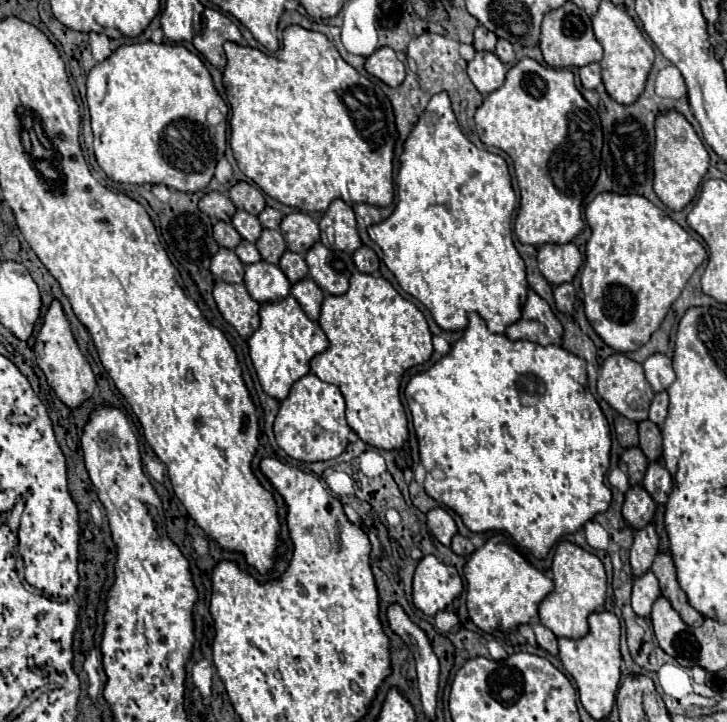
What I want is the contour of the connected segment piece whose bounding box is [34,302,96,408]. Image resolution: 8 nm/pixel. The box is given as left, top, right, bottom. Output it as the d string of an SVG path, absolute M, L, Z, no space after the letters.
M52 302L52 306L48 308L48 312L44 316L44 324L42 324L40 332L36 334L34 350L36 350L38 366L44 372L50 388L68 408L80 408L88 398L92 398L92 394L96 390L96 378L72 336L70 322L66 320L66 316L62 312L60 302Z

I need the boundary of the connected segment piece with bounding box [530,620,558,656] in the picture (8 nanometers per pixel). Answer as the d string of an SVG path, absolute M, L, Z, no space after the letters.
M532 620L530 626L532 626L534 634L536 634L536 640L538 640L540 648L544 648L544 650L550 652L552 656L556 656L556 654L558 654L558 640L556 640L556 636L552 634L552 630L548 630L546 626L542 626L538 620Z

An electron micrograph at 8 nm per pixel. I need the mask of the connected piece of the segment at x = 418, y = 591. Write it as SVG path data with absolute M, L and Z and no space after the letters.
M424 556L414 574L412 602L426 616L444 610L462 592L462 578L454 566L444 564L436 556Z

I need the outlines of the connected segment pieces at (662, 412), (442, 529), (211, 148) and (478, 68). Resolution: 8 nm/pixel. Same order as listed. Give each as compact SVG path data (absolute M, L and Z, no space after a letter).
M658 392L650 404L650 420L658 426L662 426L664 418L666 418L666 408L668 408L668 394L666 392Z
M434 508L428 512L428 528L432 530L432 534L444 544L450 546L452 538L456 536L458 528L456 522L452 520L452 516L444 510L444 508Z
M144 42L120 46L110 58L90 70L86 88L94 132L94 156L108 178L122 184L164 184L186 194L200 192L208 186L226 150L226 120L210 126L206 116L210 108L228 114L228 106L218 96L210 72L196 54L178 44Z
M484 50L476 52L476 56L468 62L466 70L468 70L472 84L478 88L482 96L502 86L504 76L506 76L506 68L498 60L498 56L494 52L484 52Z

